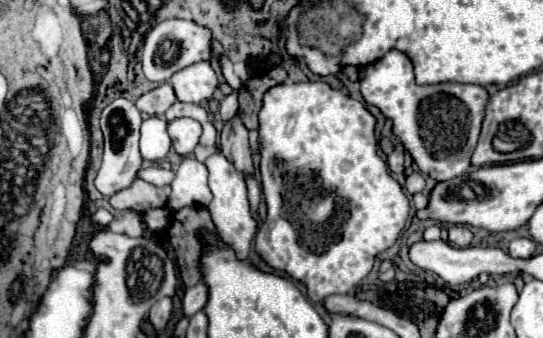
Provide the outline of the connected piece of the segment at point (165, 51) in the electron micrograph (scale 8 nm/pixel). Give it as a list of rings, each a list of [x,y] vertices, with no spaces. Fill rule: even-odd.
[[[164,20],[150,30],[142,50],[142,70],[152,82],[168,82],[170,76],[196,60],[210,60],[212,56],[212,34],[208,28],[198,26],[192,20]]]

